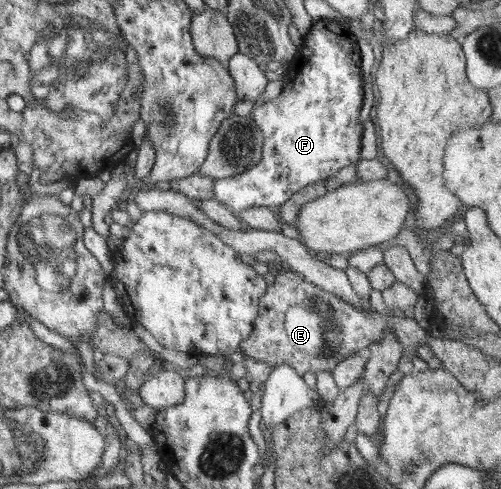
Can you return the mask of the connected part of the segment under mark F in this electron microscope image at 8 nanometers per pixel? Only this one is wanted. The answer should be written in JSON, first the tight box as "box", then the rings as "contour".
{"box":[213,19,365,212],"contour":[[[323,19],[313,21],[312,27],[306,35],[303,36],[303,46],[298,50],[298,54],[292,59],[290,67],[285,78],[283,91],[276,99],[269,102],[264,102],[261,107],[257,107],[253,112],[253,119],[257,123],[257,127],[261,130],[263,138],[262,158],[252,167],[242,171],[241,173],[234,174],[234,176],[221,178],[214,181],[213,195],[215,200],[222,203],[229,211],[234,212],[243,211],[253,206],[261,207],[279,207],[285,202],[289,201],[291,197],[299,192],[303,188],[309,188],[311,184],[317,181],[325,181],[327,178],[331,178],[337,171],[347,167],[347,165],[357,164],[362,159],[361,146],[362,137],[365,131],[365,125],[360,121],[360,113],[363,105],[364,98],[364,76],[361,71],[361,55],[359,51],[359,45],[357,43],[354,33],[349,30],[349,26],[341,25],[335,19]]]}

